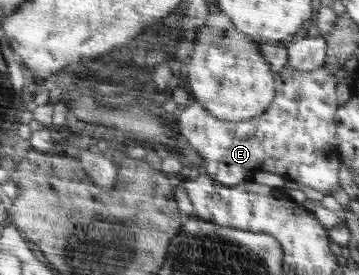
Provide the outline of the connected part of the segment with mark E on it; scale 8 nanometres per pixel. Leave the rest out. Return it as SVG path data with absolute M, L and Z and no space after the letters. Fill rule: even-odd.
M288 64L275 74L277 96L267 113L239 122L231 122L211 115L203 104L189 102L178 116L179 131L204 160L207 175L225 186L249 185L257 172L273 172L285 181L295 181L311 186L326 195L332 195L339 188L339 148L334 116L340 108L336 97L337 80L323 67L305 73L297 73Z

